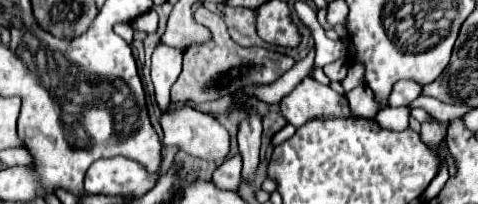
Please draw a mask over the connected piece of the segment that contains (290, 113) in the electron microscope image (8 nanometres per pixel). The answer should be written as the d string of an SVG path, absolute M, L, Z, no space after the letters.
M305 76L293 90L287 94L279 104L281 116L291 122L295 128L303 126L305 122L319 118L349 118L353 116L349 104L343 96L339 96L329 86L319 84L311 76Z

